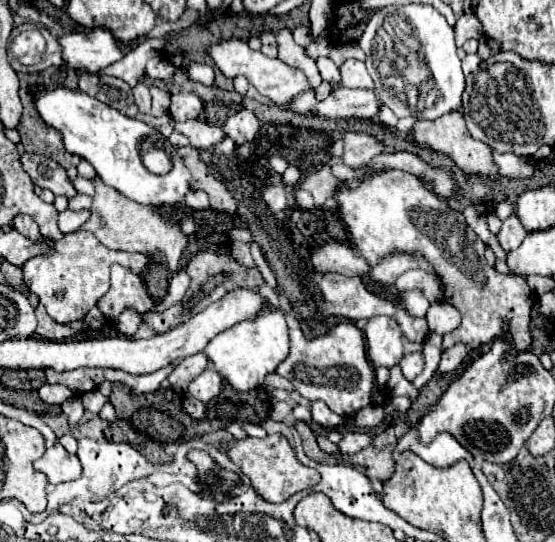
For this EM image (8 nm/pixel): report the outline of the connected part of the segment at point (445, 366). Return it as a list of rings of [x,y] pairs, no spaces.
[[[455,344],[455,346],[451,346],[449,350],[443,352],[439,370],[441,370],[441,372],[453,372],[457,366],[461,366],[461,362],[465,360],[465,356],[467,356],[467,346],[465,346],[465,344]]]

